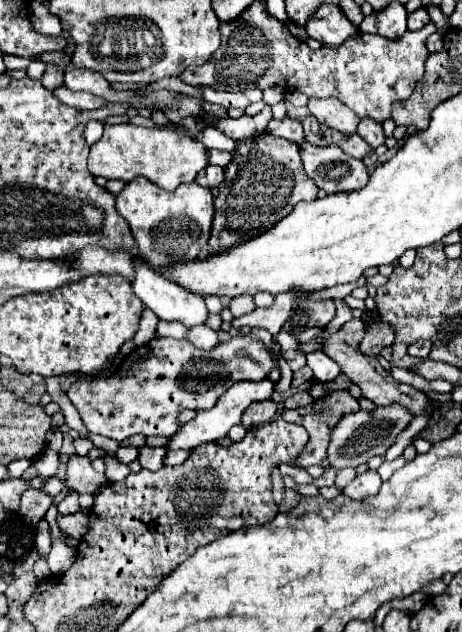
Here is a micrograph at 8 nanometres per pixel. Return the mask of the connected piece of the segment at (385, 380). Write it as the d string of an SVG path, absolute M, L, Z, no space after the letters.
M351 318L349 322L345 322L345 324L341 326L341 330L339 330L337 334L333 334L333 336L323 344L323 352L325 352L327 356L331 356L331 358L339 364L341 372L343 372L345 376L349 376L349 380L351 380L353 384L357 384L357 386L361 388L363 396L367 396L369 400L373 400L377 406L401 404L401 406L405 406L413 416L423 414L425 408L429 406L427 394L421 392L421 390L417 390L417 388L413 388L413 386L409 386L409 384L397 382L397 380L379 364L379 360L377 360L375 356L369 358L369 356L361 354L361 352L359 352L359 342L361 342L363 334L365 334L365 324L363 324L361 320L357 320L357 318Z

